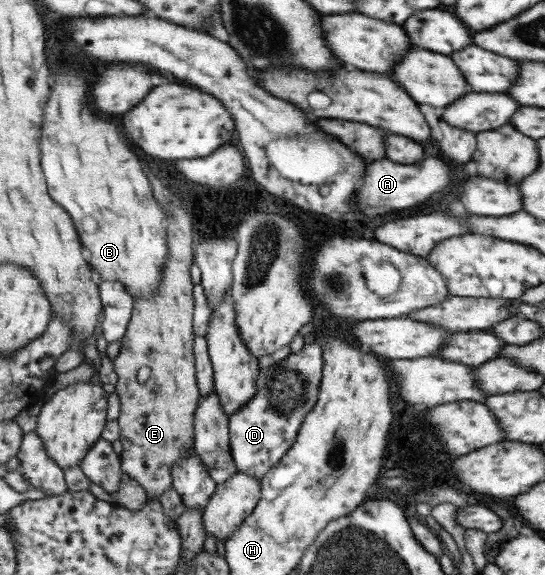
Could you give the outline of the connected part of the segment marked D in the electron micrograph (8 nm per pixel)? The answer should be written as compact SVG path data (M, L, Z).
M304 344L300 352L261 371L257 396L229 418L232 454L239 472L263 478L297 441L298 431L321 393L325 364L322 354L320 344Z

